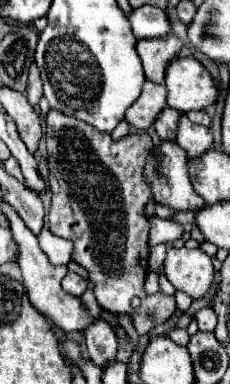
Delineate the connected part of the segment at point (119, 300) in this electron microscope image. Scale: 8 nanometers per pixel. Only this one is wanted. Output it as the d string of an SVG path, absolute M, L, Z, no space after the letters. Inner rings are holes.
M49 109L45 117L45 137L49 151L49 177L53 177L59 189L53 191L53 203L49 209L49 229L53 235L73 241L73 261L87 269L89 281L95 285L95 297L99 305L115 315L131 317L133 327L139 335L147 335L153 327L169 321L177 311L175 297L165 293L147 295L143 289L149 271L149 217L145 215L145 205L153 199L151 183L145 179L145 163L153 141L145 131L137 131L137 143L129 137L113 141L109 133L101 133L91 125L79 121L77 117L65 115L57 109ZM139 297L141 307L133 309L131 299Z

